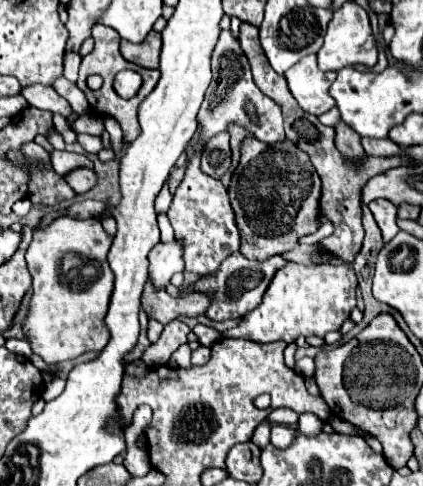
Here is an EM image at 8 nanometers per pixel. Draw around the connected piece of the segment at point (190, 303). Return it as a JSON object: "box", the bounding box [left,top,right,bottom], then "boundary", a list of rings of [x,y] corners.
{"box":[142,279,208,326],"boundary":[[[150,279],[147,280],[142,293],[142,308],[148,312],[148,316],[156,318],[164,326],[180,316],[192,318],[204,314],[204,308],[208,304],[208,294],[188,294],[186,298],[173,298],[165,288],[156,292]]]}

